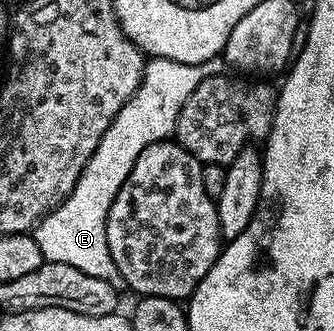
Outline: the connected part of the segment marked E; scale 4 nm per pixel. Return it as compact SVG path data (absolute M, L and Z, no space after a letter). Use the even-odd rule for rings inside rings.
M222 56L202 63L180 63L156 57L146 62L139 89L125 102L123 109L105 130L75 189L57 206L56 211L49 212L33 228L31 234L39 245L44 262L75 265L75 269L83 269L83 273L99 277L112 287L125 287L125 278L111 257L111 249L107 249L107 213L123 181L127 181L135 161L139 161L139 153L143 153L147 145L168 140L174 134L180 110L199 83L213 75L224 74L226 69L227 64Z

